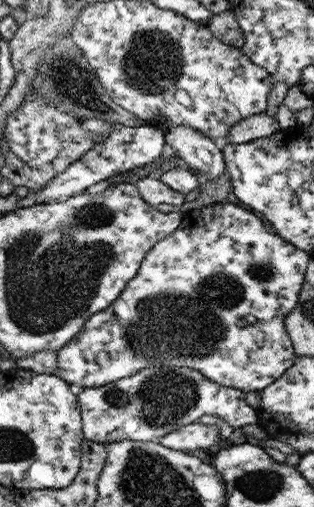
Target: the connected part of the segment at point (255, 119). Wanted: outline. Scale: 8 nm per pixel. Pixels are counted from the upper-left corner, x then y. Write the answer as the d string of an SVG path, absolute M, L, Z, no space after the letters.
M258 113L250 115L247 119L236 123L227 136L226 143L244 144L265 136L275 134L282 126L277 122L274 116Z

